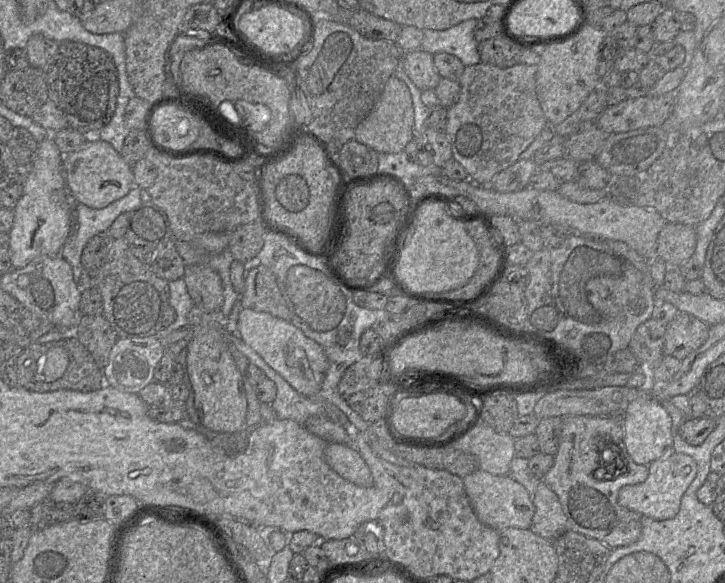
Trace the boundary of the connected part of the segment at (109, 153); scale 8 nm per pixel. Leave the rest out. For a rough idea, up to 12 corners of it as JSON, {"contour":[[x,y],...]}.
{"contour":[[87,137],[64,155],[75,202],[107,207],[135,186],[110,143]]}

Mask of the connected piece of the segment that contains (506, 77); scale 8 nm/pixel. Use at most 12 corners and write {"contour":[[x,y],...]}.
{"contour":[[536,65],[464,68],[444,133],[478,185],[547,119]]}

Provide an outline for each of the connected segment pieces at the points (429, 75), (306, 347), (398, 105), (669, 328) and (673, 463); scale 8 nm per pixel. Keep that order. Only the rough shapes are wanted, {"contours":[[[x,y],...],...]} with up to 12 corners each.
{"contours":[[[402,53],[402,67],[420,89],[434,89],[442,78],[433,54]],[[242,308],[241,339],[296,391],[318,396],[323,348],[290,321]],[[392,75],[354,139],[398,153],[413,138],[407,85]],[[678,312],[663,354],[684,359],[706,341],[708,324]],[[669,452],[647,479],[620,489],[618,503],[654,520],[674,518],[697,474]]]}

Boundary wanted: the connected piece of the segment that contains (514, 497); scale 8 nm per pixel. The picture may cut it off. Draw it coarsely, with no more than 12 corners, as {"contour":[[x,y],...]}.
{"contour":[[509,475],[462,480],[473,511],[497,532],[530,528],[532,495]]}

